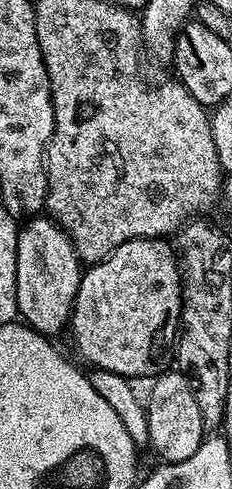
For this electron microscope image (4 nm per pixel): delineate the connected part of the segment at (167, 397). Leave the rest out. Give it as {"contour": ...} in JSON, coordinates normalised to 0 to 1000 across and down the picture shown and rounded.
{"contour":[[[763,753],[720,755],[659,775],[664,791],[647,798],[647,818],[625,824],[642,910],[681,924],[685,939],[716,945],[810,941],[862,916],[879,894],[862,859],[862,826],[845,826],[836,789],[797,765]]]}

